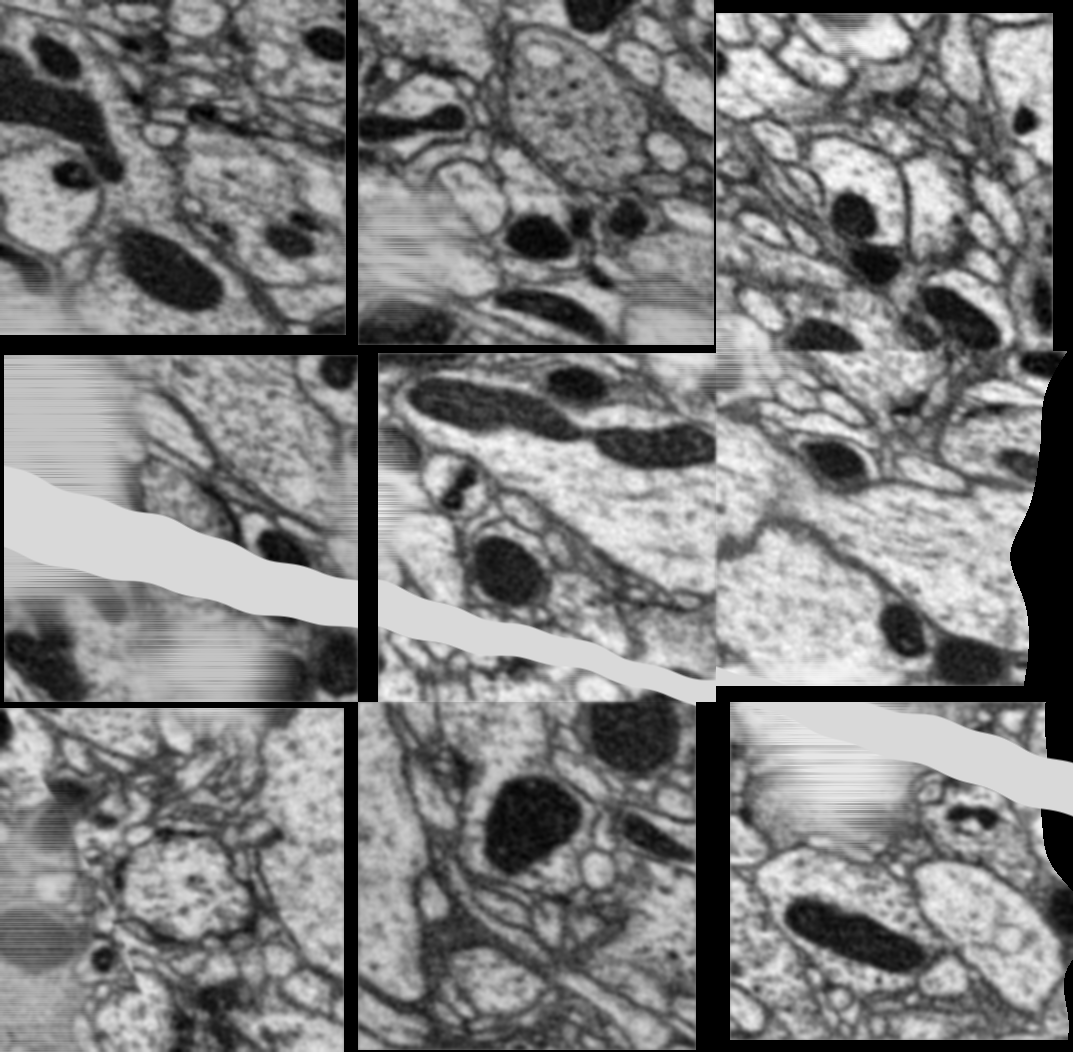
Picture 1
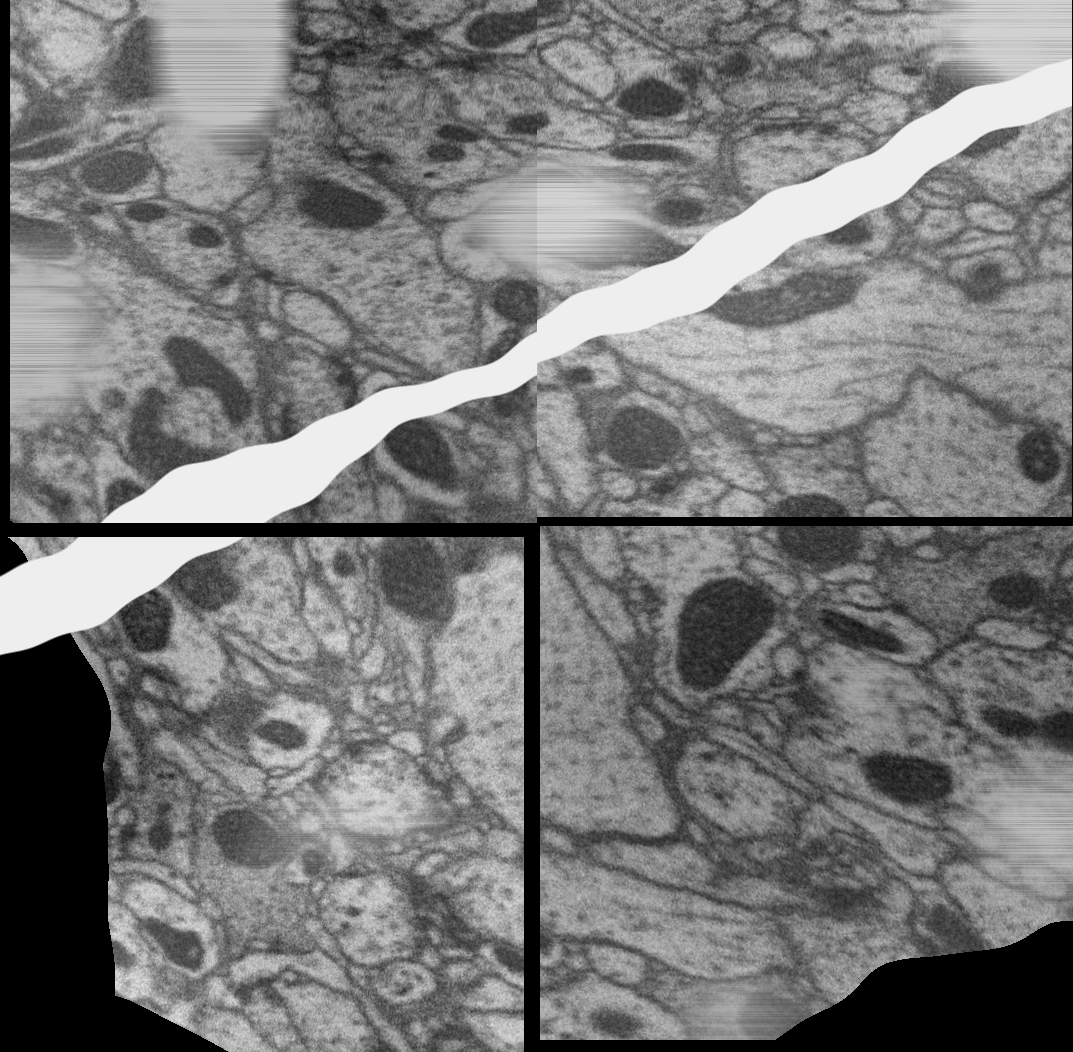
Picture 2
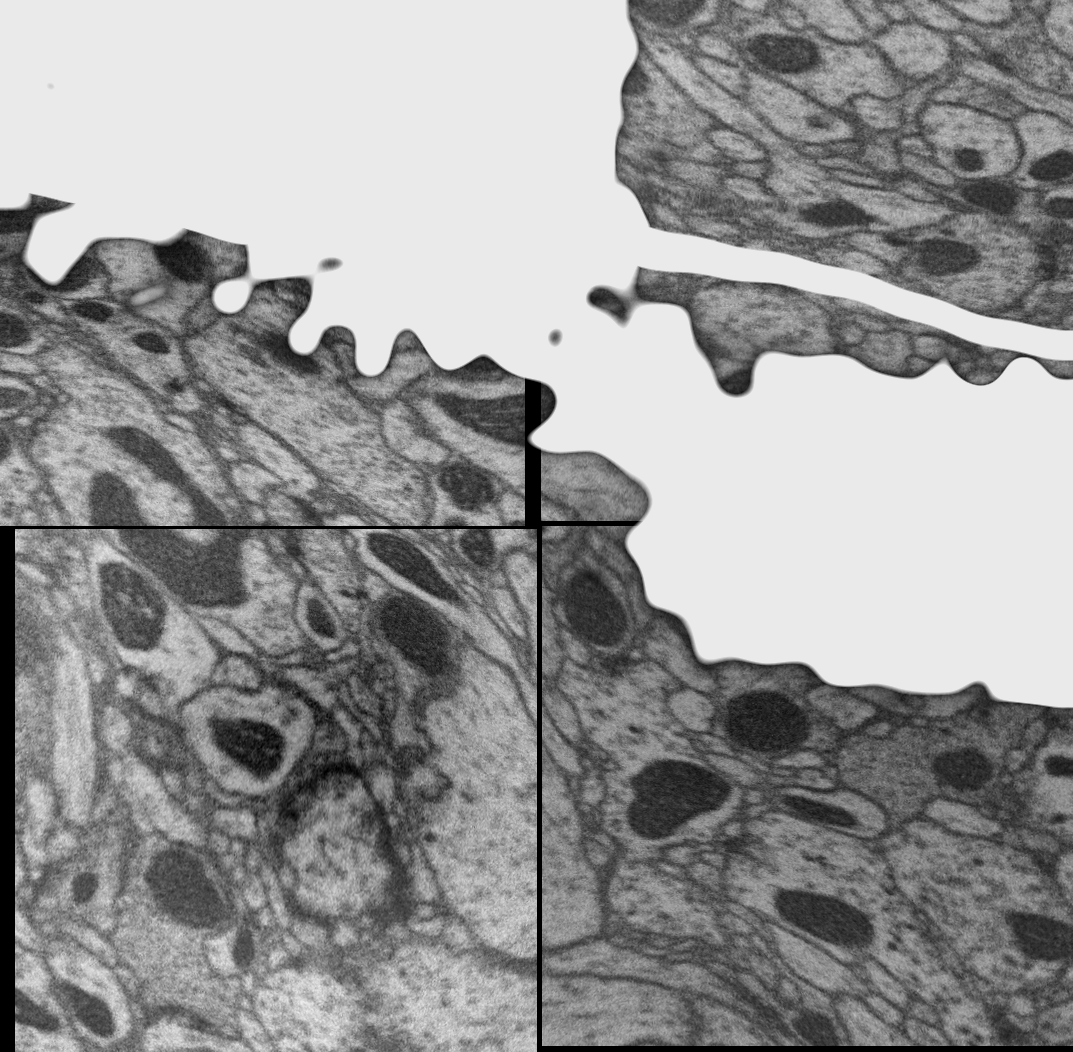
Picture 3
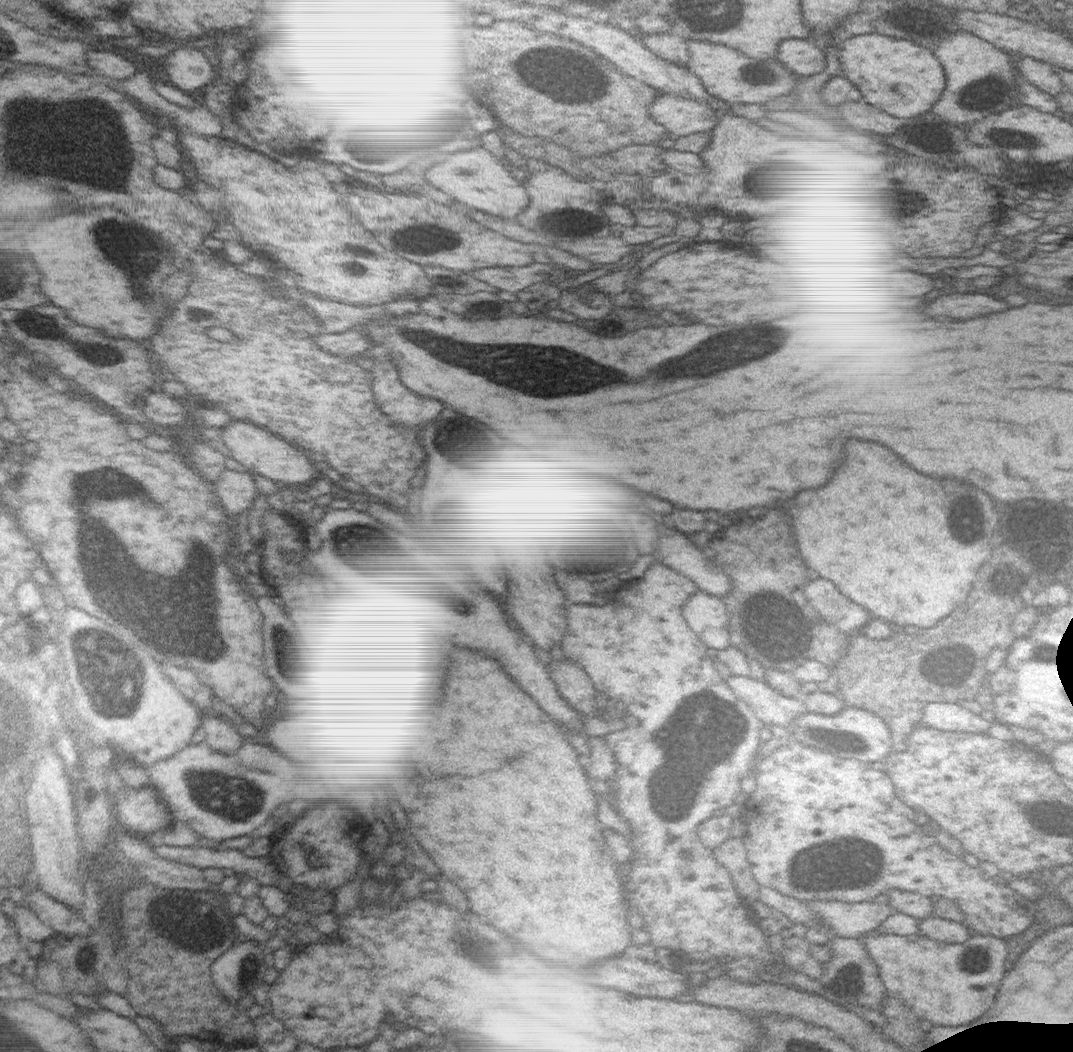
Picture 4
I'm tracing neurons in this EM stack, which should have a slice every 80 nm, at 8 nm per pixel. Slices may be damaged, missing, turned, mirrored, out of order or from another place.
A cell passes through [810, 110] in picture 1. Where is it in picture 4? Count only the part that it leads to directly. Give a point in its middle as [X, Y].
[736, 15]

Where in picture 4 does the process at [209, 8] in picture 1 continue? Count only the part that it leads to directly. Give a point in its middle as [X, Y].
[188, 69]

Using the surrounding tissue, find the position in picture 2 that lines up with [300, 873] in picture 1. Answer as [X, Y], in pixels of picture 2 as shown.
[493, 757]

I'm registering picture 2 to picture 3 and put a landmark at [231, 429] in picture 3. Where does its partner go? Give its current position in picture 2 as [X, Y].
[277, 305]

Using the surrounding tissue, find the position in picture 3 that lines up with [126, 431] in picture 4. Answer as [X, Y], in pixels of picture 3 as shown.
[155, 404]

